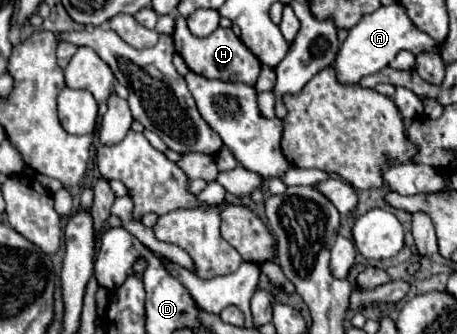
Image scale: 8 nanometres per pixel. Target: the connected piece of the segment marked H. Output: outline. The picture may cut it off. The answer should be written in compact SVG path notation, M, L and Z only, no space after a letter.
M177 16L177 26L175 26L175 48L183 56L185 64L189 66L191 72L209 78L209 80L223 80L223 82L243 82L253 86L257 82L257 76L261 72L261 62L259 58L233 34L233 30L215 30L213 34L199 38L193 36L185 24L185 18Z

